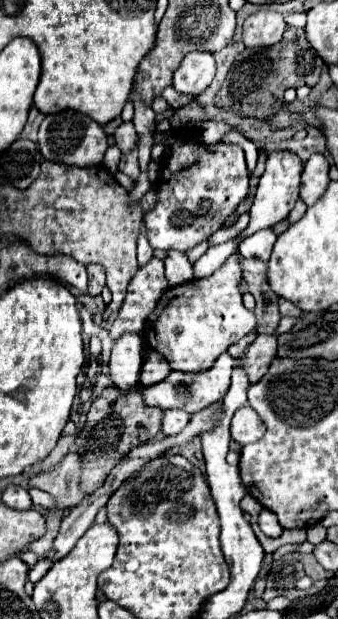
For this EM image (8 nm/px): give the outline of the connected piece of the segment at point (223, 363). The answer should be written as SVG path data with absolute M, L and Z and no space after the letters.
M223 353L217 357L215 365L211 369L199 371L199 373L183 373L183 371L171 371L165 381L155 383L151 387L145 387L145 403L149 407L159 407L159 409L181 409L187 413L197 413L213 403L217 403L229 389L229 379L231 379L231 369L233 369L233 357L229 353Z

